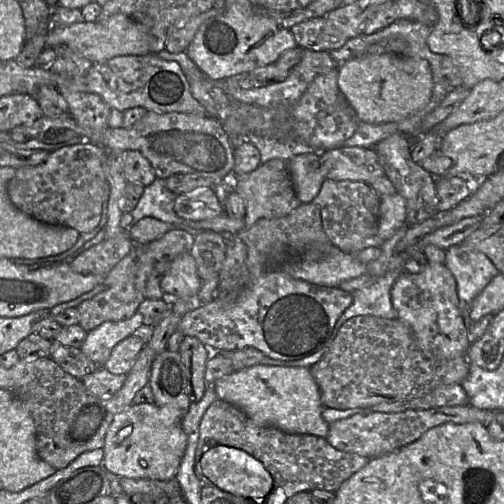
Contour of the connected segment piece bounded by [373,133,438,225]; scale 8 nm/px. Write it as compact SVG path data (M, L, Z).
M393 134L382 140L374 147L385 176L402 195L406 202L407 225L416 225L431 218L437 213L438 197L435 190L436 177L423 169L411 158L412 139L403 134Z

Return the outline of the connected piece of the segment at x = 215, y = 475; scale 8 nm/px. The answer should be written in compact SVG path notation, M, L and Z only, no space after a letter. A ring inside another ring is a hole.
M217 445L207 450L201 458L203 474L217 488L245 499L266 499L273 488L273 478L263 464L243 450Z

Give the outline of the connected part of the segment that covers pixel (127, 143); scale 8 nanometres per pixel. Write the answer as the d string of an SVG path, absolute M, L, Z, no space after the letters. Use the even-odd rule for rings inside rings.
M188 113L147 114L129 128L108 128L103 134L103 145L107 150L136 150L147 158L156 178L167 179L175 174L197 175L220 183L227 176L235 176L234 149L230 137L221 123L209 115Z

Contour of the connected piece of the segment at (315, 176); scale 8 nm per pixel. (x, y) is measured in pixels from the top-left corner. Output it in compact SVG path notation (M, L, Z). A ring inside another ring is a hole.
M320 152L300 154L289 162L293 187L301 203L311 203L326 179L320 165L320 155Z

